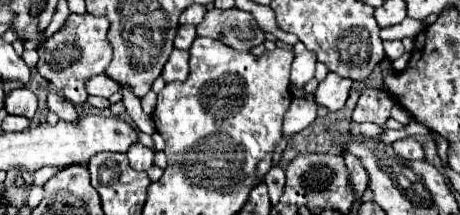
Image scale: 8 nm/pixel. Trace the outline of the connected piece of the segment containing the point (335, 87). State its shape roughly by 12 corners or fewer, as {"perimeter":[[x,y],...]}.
{"perimeter":[[330,71],[318,85],[314,101],[328,111],[346,103],[352,79]]}

